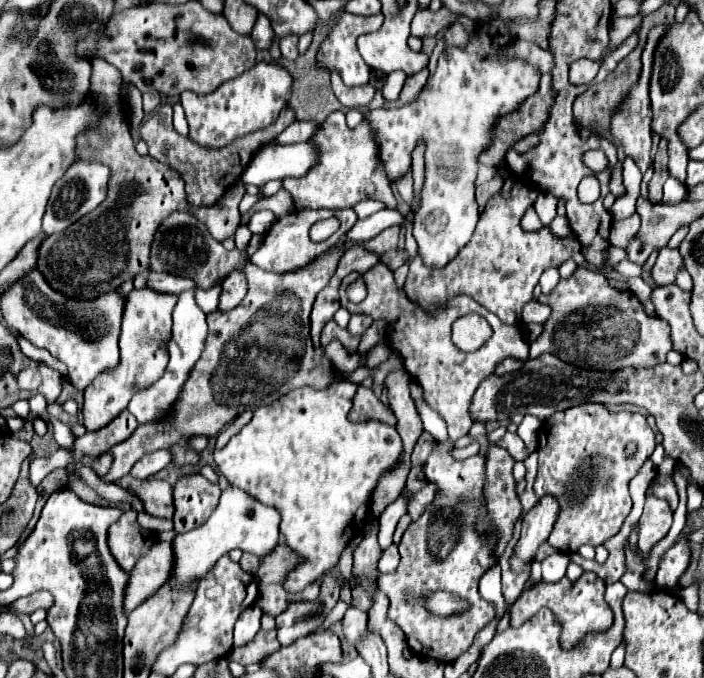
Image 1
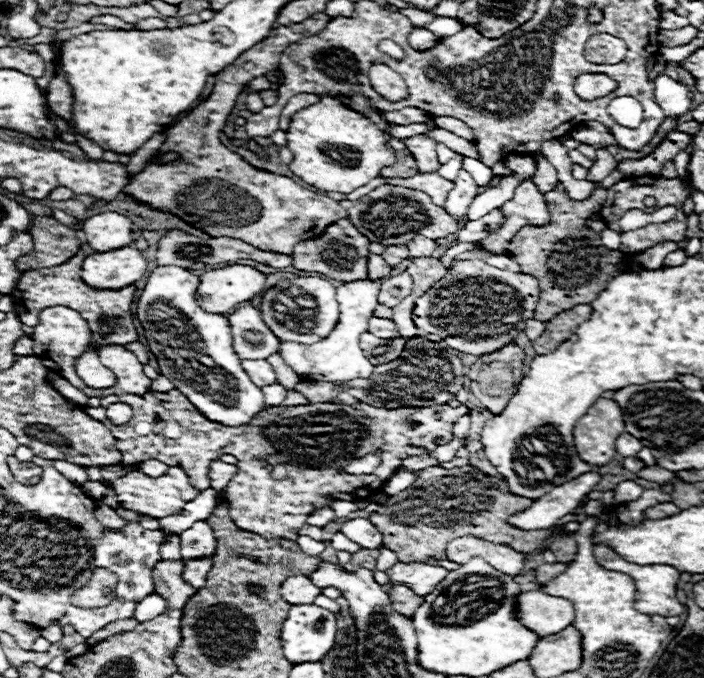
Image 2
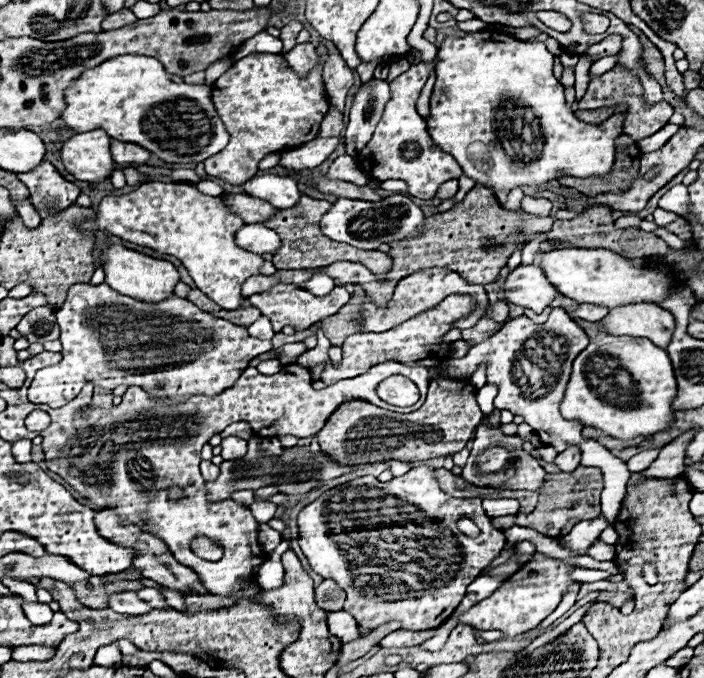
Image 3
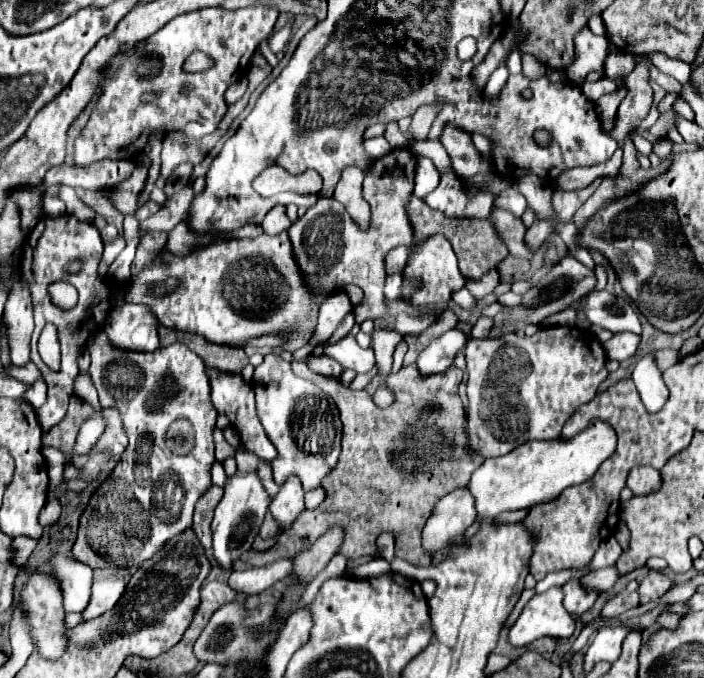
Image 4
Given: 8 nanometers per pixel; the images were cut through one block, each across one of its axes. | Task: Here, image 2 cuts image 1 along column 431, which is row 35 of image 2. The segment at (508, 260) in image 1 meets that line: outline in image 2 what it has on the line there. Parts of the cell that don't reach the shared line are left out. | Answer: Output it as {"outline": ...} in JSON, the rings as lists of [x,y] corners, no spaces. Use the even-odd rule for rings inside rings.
{"outline":[[[322,12],[300,24],[276,24],[270,30],[268,38],[240,54],[240,58],[236,58],[232,66],[220,70],[216,74],[210,98],[200,102],[178,122],[168,126],[168,130],[164,130],[166,142],[162,144],[160,152],[176,150],[184,158],[184,162],[172,162],[168,166],[150,164],[132,178],[124,192],[154,208],[170,210],[178,216],[190,214],[198,216],[200,220],[208,220],[190,224],[202,228],[210,236],[238,238],[242,242],[252,242],[252,246],[260,246],[262,250],[276,250],[282,254],[292,254],[292,248],[298,242],[318,238],[330,224],[348,218],[348,212],[336,200],[306,190],[286,176],[258,170],[220,142],[220,132],[226,126],[230,110],[234,108],[236,98],[246,88],[246,84],[252,78],[276,70],[278,58],[286,46],[324,30],[328,22],[330,16]]]}

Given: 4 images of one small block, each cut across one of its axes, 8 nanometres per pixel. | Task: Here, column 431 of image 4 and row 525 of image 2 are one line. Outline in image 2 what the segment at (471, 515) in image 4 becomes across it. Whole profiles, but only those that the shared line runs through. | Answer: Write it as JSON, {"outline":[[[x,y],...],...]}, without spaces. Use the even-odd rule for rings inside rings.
{"outline":[[[592,470],[588,474],[582,474],[580,478],[574,478],[572,482],[566,482],[564,486],[552,488],[552,492],[540,496],[534,500],[534,504],[510,518],[514,526],[520,526],[522,530],[546,530],[558,524],[558,520],[566,514],[570,514],[588,492],[596,488],[600,482],[600,472]]]}

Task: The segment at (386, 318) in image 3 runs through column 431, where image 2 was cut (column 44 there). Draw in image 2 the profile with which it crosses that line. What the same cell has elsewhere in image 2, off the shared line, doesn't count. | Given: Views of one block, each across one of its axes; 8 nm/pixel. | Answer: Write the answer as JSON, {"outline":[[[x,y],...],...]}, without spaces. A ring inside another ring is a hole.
{"outline":[[[80,250],[74,258],[68,262],[54,266],[54,268],[42,268],[42,270],[26,270],[20,276],[20,282],[16,290],[12,292],[14,298],[14,312],[18,314],[20,322],[26,326],[36,326],[38,314],[48,306],[68,306],[76,310],[80,316],[84,316],[86,324],[90,326],[90,334],[94,342],[98,344],[118,344],[126,346],[130,342],[138,340],[138,332],[132,322],[130,304],[134,298],[134,286],[126,286],[122,290],[96,290],[84,284],[80,278],[80,268],[86,258],[86,252]]]}

